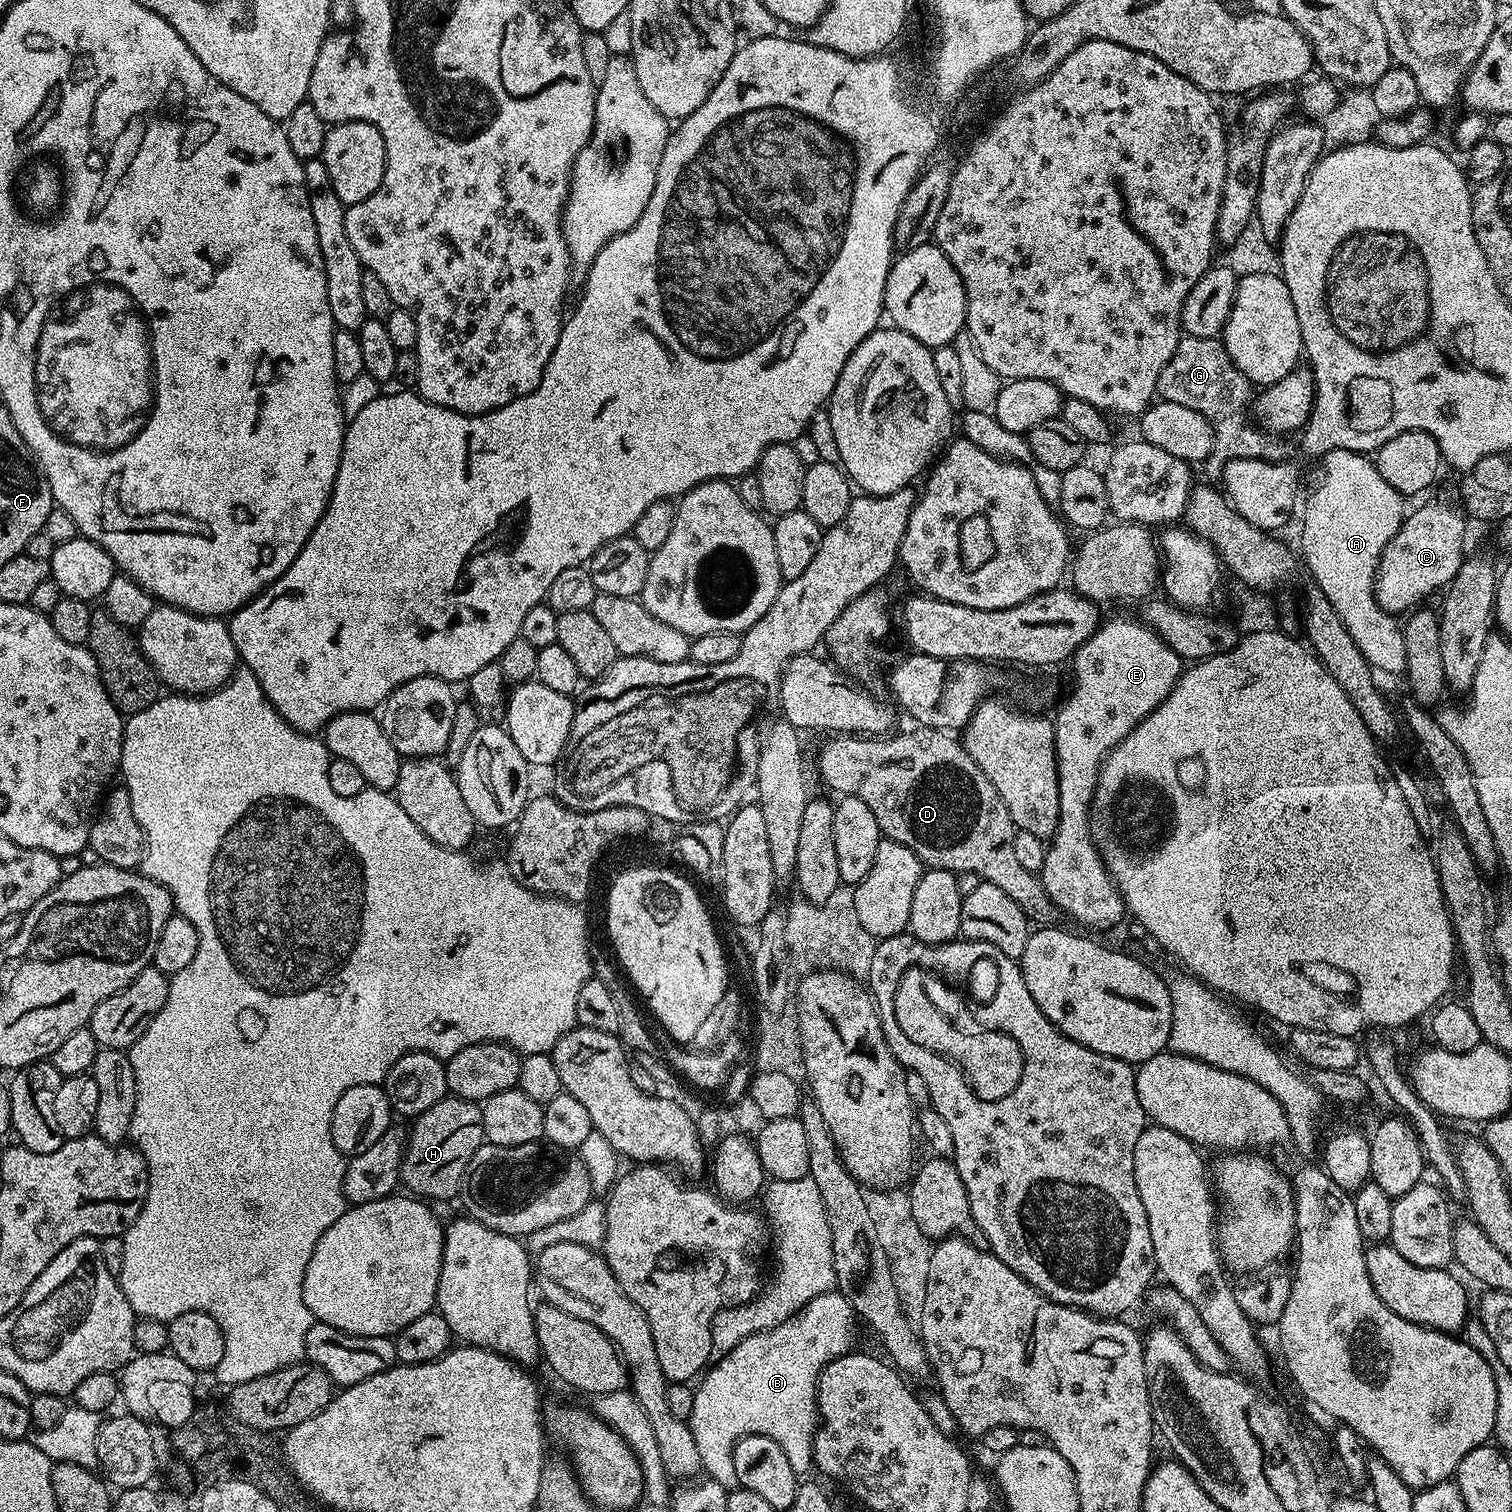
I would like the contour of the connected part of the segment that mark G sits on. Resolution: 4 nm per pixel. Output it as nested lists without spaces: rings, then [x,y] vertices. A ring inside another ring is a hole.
[[[1181,335],[1174,354],[1158,374],[1156,396],[1166,402],[1178,402],[1178,406],[1190,406],[1190,410],[1201,412],[1213,426],[1218,426],[1215,447],[1207,459],[1216,470],[1238,458],[1280,462],[1287,457],[1284,455],[1288,448],[1279,435],[1261,430],[1251,419],[1244,420],[1243,412],[1247,408],[1249,411],[1254,400],[1254,385],[1234,366],[1219,339]]]

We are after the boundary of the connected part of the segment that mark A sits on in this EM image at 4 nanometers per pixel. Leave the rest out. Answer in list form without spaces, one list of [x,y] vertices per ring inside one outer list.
[[[1335,448],[1322,457],[1322,464],[1324,464],[1324,481],[1317,486],[1312,492],[1312,497],[1308,500],[1308,505],[1304,508],[1304,525],[1300,528],[1300,548],[1302,553],[1302,564],[1308,567],[1308,572],[1312,575],[1312,580],[1315,587],[1323,594],[1323,596],[1330,602],[1330,606],[1334,606],[1334,610],[1338,614],[1338,618],[1342,618],[1342,626],[1346,626],[1346,630],[1350,634],[1350,638],[1354,638],[1354,646],[1358,646],[1358,650],[1362,650],[1362,654],[1366,658],[1366,662],[1372,665],[1377,673],[1380,672],[1404,672],[1406,666],[1406,642],[1404,641],[1404,629],[1398,623],[1397,617],[1393,613],[1382,610],[1382,606],[1378,606],[1376,601],[1376,571],[1380,565],[1382,554],[1386,550],[1386,546],[1390,542],[1390,538],[1394,538],[1394,534],[1398,534],[1400,525],[1406,519],[1406,504],[1405,497],[1400,495],[1398,490],[1394,490],[1394,486],[1390,486],[1390,482],[1386,482],[1386,478],[1382,478],[1382,474],[1378,474],[1375,463],[1365,453],[1355,452],[1354,450],[1342,450]]]

